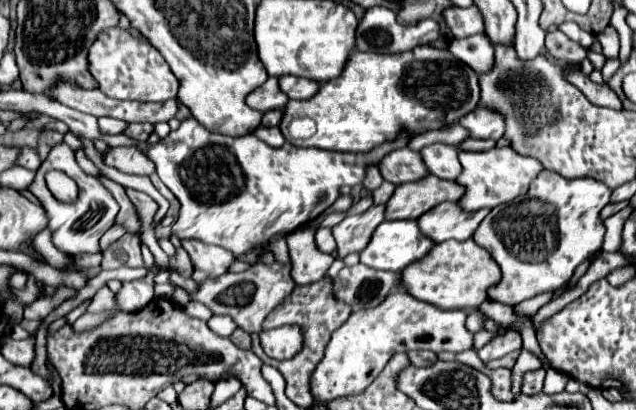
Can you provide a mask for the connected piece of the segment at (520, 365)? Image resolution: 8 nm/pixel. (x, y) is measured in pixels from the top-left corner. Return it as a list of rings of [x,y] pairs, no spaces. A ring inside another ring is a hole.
[[[522,348],[522,350],[520,350],[518,360],[516,360],[514,368],[512,368],[512,392],[520,394],[520,382],[522,382],[522,374],[524,374],[524,372],[528,372],[528,370],[538,370],[538,368],[542,368],[540,358],[538,358],[534,352],[530,352],[530,350]]]

